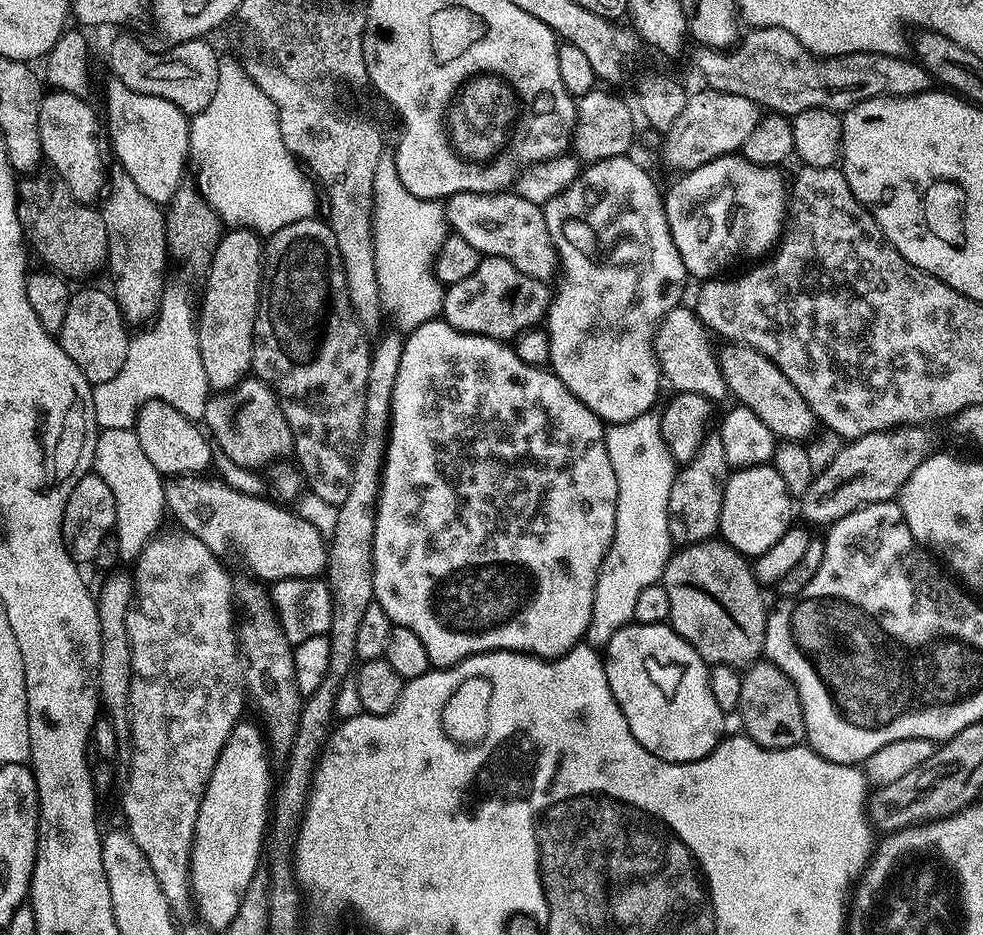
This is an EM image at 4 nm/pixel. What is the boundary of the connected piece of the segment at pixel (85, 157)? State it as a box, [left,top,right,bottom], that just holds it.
[38,91,106,205]

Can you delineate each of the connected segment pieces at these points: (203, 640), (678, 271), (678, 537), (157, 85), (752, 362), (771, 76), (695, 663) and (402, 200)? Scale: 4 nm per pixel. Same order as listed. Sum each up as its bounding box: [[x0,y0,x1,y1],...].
[[124,534,246,916],[542,155,690,425],[668,434,730,545],[108,36,221,118],[718,342,814,441],[700,28,933,118],[602,622,726,764],[372,154,434,326]]

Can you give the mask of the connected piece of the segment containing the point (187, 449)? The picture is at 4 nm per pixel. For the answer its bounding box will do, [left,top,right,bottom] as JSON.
[134,399,214,477]

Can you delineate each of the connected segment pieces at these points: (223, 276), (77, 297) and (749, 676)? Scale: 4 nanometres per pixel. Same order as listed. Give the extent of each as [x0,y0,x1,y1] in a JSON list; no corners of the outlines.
[[198,227,264,393],[58,288,130,386],[738,662,805,748]]

